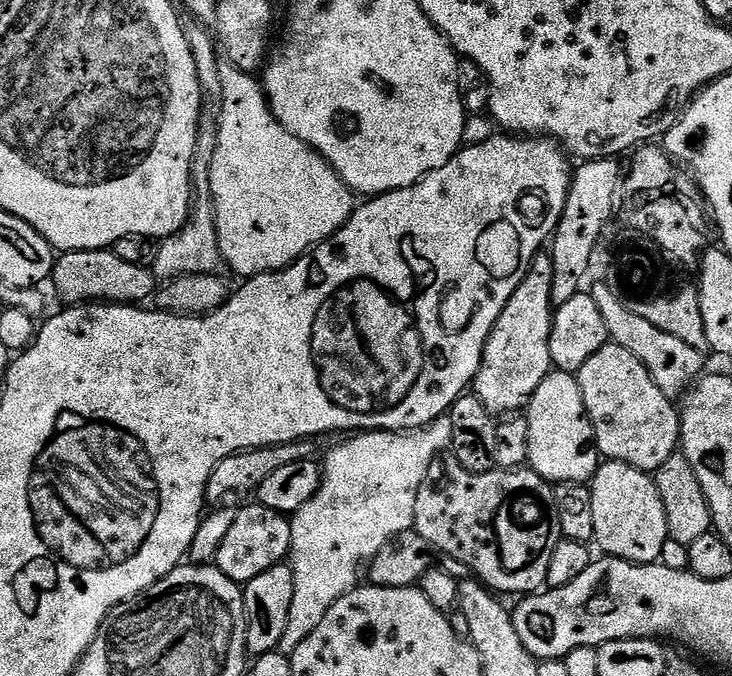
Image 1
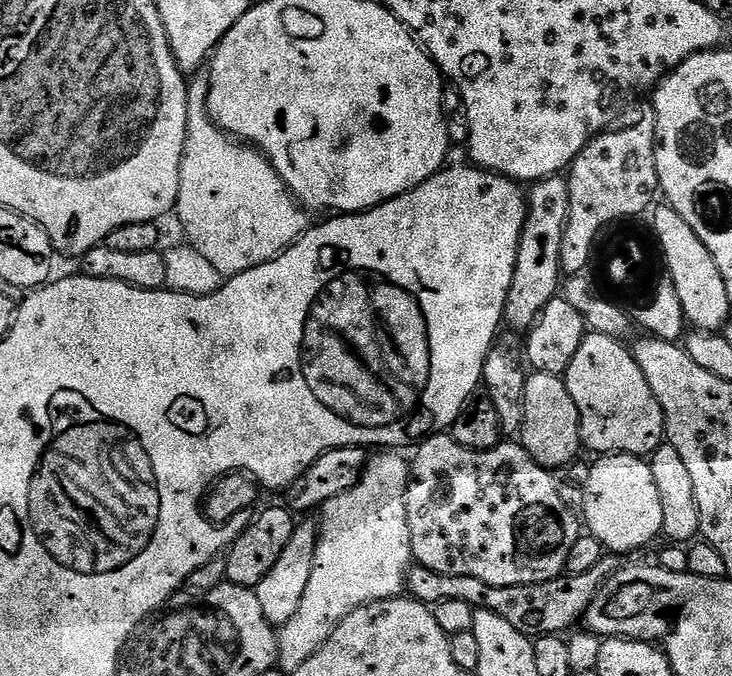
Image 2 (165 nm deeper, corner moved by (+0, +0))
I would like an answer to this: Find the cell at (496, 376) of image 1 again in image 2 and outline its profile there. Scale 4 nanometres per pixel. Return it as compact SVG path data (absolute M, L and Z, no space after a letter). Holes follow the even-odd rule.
M560 174L550 176L547 180L535 181L527 189L526 199L528 217L524 219L524 229L520 235L514 278L508 291L503 319L507 327L509 324L520 334L527 333L544 307L551 300L557 299L562 288L560 251L562 250L562 234L568 227L568 181Z

